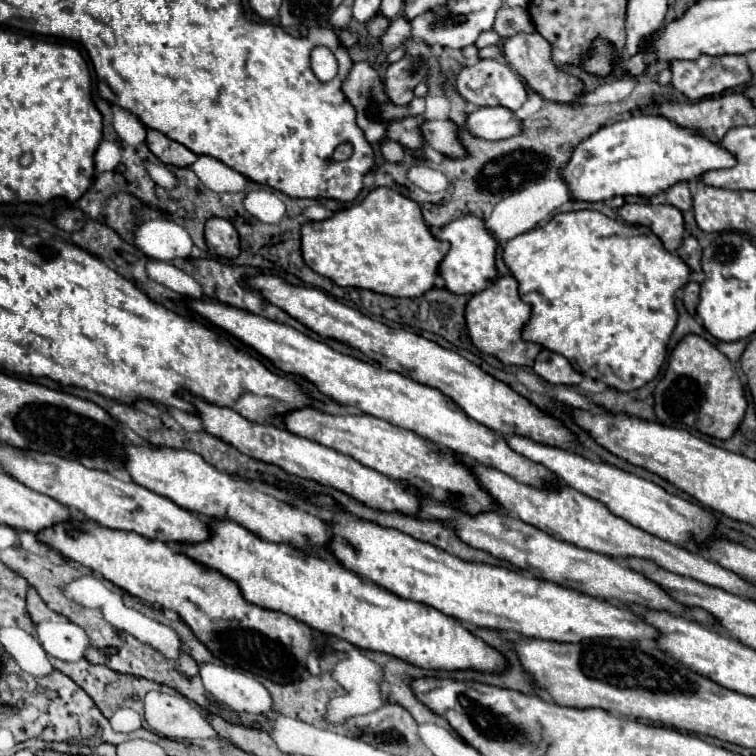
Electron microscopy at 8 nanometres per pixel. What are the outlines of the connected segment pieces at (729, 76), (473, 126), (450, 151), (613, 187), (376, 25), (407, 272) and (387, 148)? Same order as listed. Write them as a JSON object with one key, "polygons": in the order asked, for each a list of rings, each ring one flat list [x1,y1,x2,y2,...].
{"polygons":[[[700,56,698,60,674,60,670,64,670,70,672,86,692,100,720,94,726,88,736,88,750,80,750,70,746,66,744,56]],[[478,108,466,116,466,130,484,140,502,140,520,134,520,120,508,108]],[[424,120,420,124,420,132,424,138,424,144,432,146,444,156,450,158,462,158,466,152,456,136,456,126,450,120]],[[634,114,630,118,616,120,614,124,606,124,582,140,574,148,568,164,560,170,560,178,568,184,572,200,598,202,628,194,652,198,680,180,688,182,700,178,700,174,708,170,732,168,734,164,734,156,718,144,680,128,662,116]],[[384,16,372,18,372,20,368,22,368,30,370,30,370,36,374,36,374,38,380,38,380,36,384,34,384,30,388,28,388,24,390,24,390,20,388,20,388,18,384,18]],[[374,188,372,192,368,192,368,196,362,202,338,210,322,222,302,224,300,244,302,244,304,264,310,270,330,278,334,284,342,288,364,288,398,298,416,298,422,296,426,290,430,290,434,286,438,264,450,248,448,242,440,242,430,234,428,226,422,220,420,206,414,200,390,188]],[[384,140,380,146,382,146,382,154,388,162,400,162,404,158,404,148,398,142]]]}

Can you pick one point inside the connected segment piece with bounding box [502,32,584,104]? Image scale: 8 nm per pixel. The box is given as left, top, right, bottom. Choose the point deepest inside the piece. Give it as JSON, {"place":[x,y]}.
{"place":[527,53]}

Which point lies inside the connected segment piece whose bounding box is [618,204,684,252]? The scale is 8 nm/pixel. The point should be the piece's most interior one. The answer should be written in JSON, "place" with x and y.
{"place":[666,222]}

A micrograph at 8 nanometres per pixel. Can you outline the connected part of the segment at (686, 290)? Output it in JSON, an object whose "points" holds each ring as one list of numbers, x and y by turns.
{"points":[[688,282,682,288,682,302,686,306,686,310,694,316,696,314,696,306,698,306,698,294,700,294,700,284,698,282]]}

